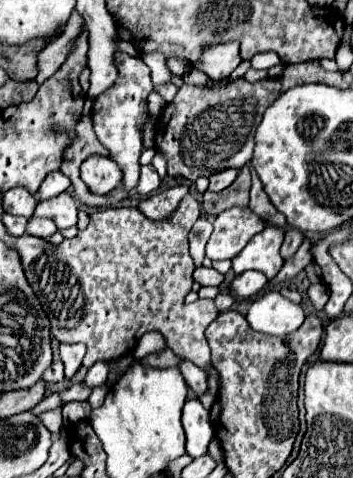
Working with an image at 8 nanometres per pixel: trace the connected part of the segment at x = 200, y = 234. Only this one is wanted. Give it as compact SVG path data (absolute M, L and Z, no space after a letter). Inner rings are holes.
M198 219L190 231L190 255L194 265L202 265L204 261L204 245L212 233L212 223L208 219Z

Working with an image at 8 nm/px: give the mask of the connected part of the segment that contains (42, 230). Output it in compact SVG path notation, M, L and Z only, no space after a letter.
M32 217L28 223L28 229L26 229L28 235L42 237L42 239L52 237L56 231L58 231L58 227L50 219L38 219L38 217Z

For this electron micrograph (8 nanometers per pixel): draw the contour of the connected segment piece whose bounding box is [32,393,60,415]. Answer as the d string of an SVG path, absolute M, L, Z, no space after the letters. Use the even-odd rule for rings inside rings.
M52 393L48 397L44 397L32 411L36 411L36 415L40 415L46 409L58 409L60 407L60 393Z

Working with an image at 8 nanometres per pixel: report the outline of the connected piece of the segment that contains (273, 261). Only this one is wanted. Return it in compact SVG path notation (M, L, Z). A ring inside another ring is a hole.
M268 225L260 235L254 235L244 251L232 259L234 273L242 273L248 269L262 271L268 279L272 279L284 265L280 257L280 247L284 241L284 229Z

